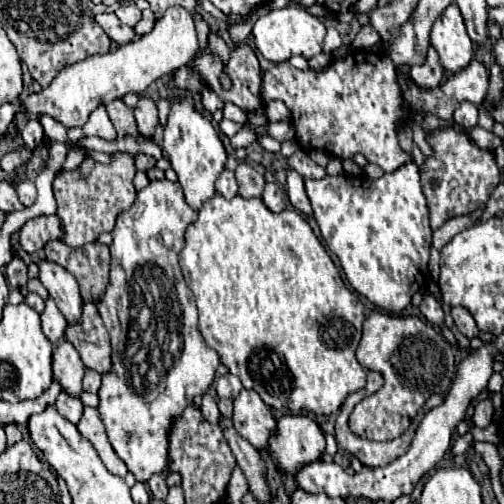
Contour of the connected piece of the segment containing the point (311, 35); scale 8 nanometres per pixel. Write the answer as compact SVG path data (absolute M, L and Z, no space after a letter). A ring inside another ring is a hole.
M284 7L284 9L272 9L266 15L258 17L252 29L256 49L272 63L288 61L292 55L302 55L306 59L322 53L322 43L326 35L326 27L320 23L318 17L310 15L306 9L300 7Z

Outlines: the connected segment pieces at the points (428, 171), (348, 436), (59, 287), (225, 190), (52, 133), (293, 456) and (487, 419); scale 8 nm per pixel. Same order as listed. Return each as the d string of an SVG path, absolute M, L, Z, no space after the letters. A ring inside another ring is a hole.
M446 129L428 135L426 139L434 149L434 157L428 157L422 167L422 189L430 205L430 225L432 229L438 229L450 217L468 215L476 209L482 209L490 193L502 179L494 155L490 151L482 151L480 147L476 147L468 135L456 129ZM462 195L468 199L462 201Z
M366 371L366 387L364 389L360 389L360 391L356 391L356 393L350 393L348 397L346 397L346 401L344 401L344 405L342 405L342 409L340 409L340 415L338 415L338 419L336 419L336 441L338 441L338 445L342 447L342 449L346 449L348 453L352 453L352 455L356 455L360 461L362 461L362 465L368 465L368 467L386 467L388 463L392 463L396 457L400 457L408 447L410 447L410 441L412 441L412 435L414 435L414 431L416 431L416 427L418 427L418 423L422 421L422 417L432 409L432 407L438 407L438 405L442 405L442 397L440 395L434 395L434 397L430 397L424 405L422 405L422 409L418 411L418 415L414 417L414 421L410 423L410 429L408 429L408 433L402 433L398 439L392 439L392 441L382 441L382 443L378 443L378 441L368 441L368 439L364 439L364 437L360 437L360 435L356 435L356 433L352 433L350 431L350 425L348 425L348 419L350 419L350 413L352 413L352 409L366 397L366 395L372 395L372 393L376 393L378 389L382 387L382 375L380 373L376 373L376 371Z
M42 259L38 263L38 267L40 267L42 285L48 289L50 297L56 301L56 305L62 311L62 315L66 317L66 321L70 325L78 325L82 319L84 299L80 295L80 287L78 287L76 279L66 269L62 269L60 265L50 263L46 259Z
M224 169L220 173L220 179L216 181L216 193L220 193L224 199L232 199L236 195L236 179L234 179L234 173Z
M42 115L42 117L40 117L40 123L42 123L42 127L44 127L46 137L50 137L52 141L66 143L68 147L72 147L72 145L74 145L74 143L70 143L70 141L68 141L68 137L66 137L66 127L64 127L64 125L58 125L58 121L54 121L54 119L50 119L50 117Z
M284 415L278 419L278 433L270 439L268 451L280 471L294 475L302 465L320 459L324 433L310 417Z
M486 397L486 399L482 399L482 401L476 405L472 421L474 421L474 425L476 425L476 427L488 427L488 425L492 423L492 415L494 415L492 399L490 399L490 397Z

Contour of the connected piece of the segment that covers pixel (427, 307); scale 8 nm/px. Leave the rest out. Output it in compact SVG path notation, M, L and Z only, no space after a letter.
M424 295L422 303L420 303L420 313L426 317L426 321L430 321L434 325L444 323L444 311L442 311L440 303L432 295Z

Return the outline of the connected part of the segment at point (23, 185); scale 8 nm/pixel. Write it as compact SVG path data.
M18 181L16 185L14 185L14 189L16 189L16 193L18 193L18 199L20 199L20 203L24 205L24 207L30 207L34 201L36 201L36 187L34 187L34 183L32 181Z

